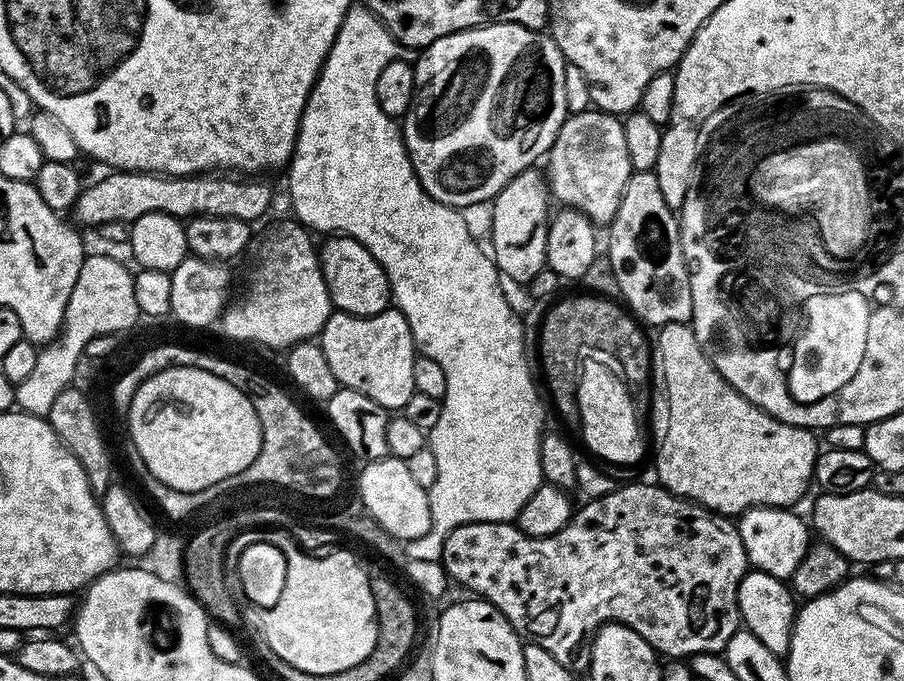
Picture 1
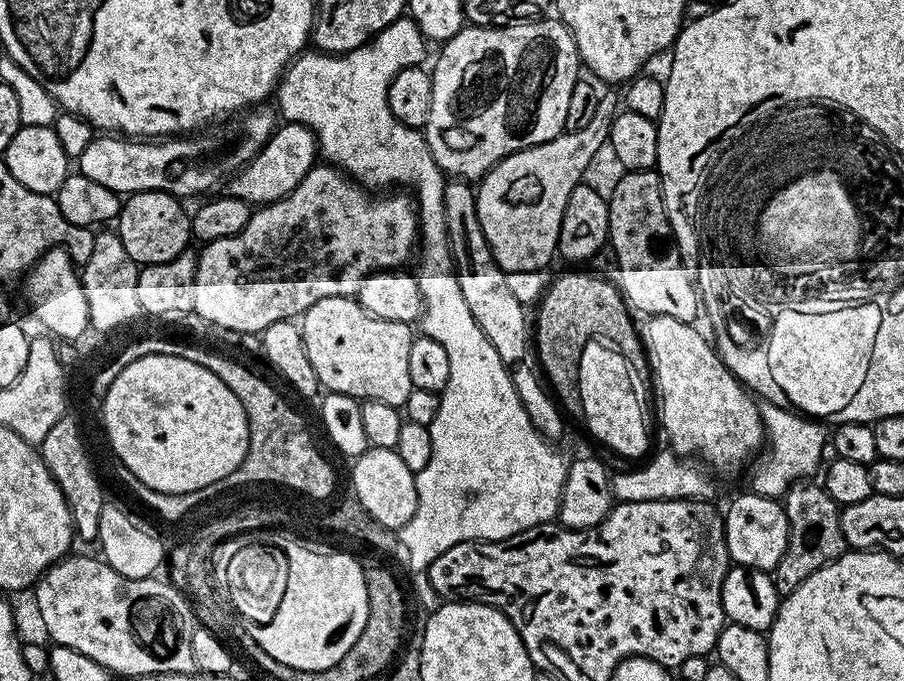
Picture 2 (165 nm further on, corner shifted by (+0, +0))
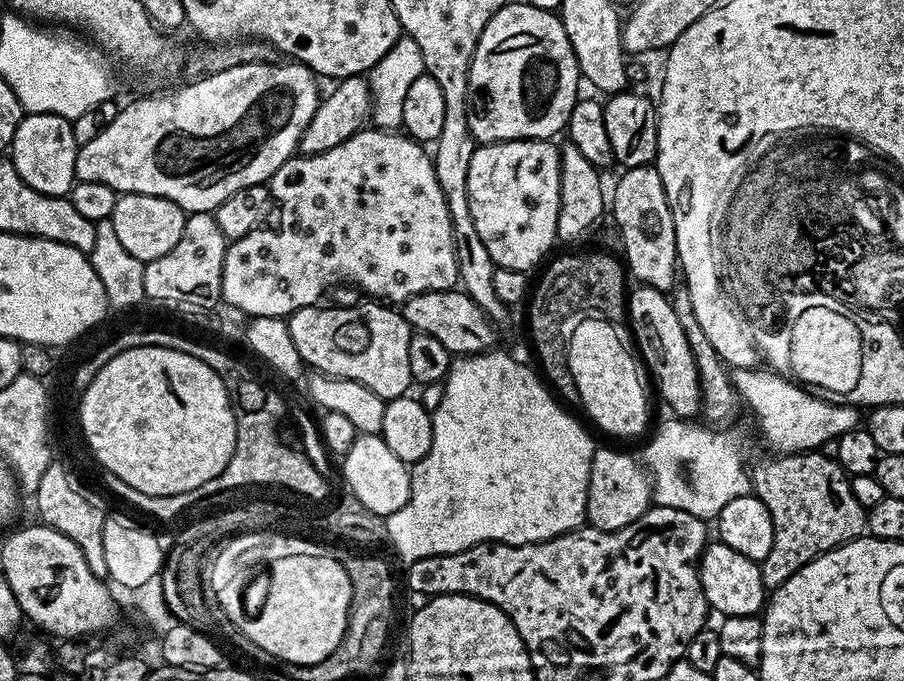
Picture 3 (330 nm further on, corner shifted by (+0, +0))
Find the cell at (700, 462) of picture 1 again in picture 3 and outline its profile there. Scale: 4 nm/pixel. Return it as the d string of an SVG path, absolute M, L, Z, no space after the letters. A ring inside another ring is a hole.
M636 286L627 297L626 316L627 319L632 319L632 332L640 347L643 367L652 371L652 380L656 383L661 398L668 403L668 412L673 417L695 417L695 412L697 415L702 408L700 379L692 351L686 342L686 334L682 330L682 317L674 314L671 299L657 288Z

